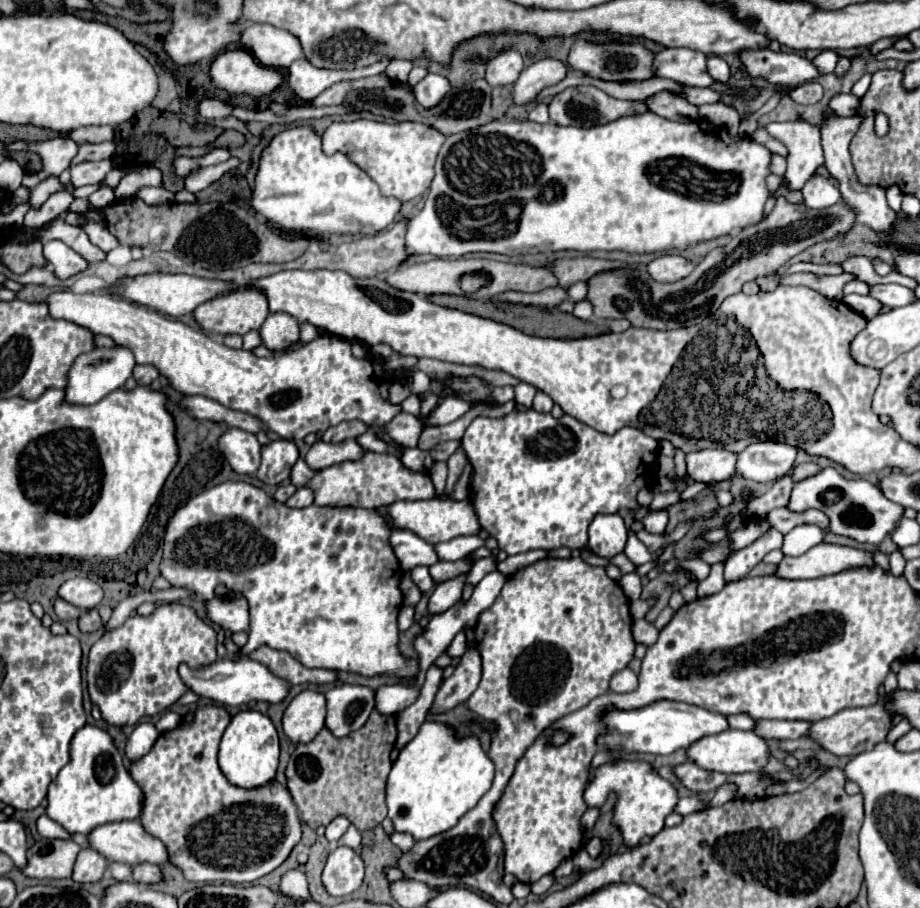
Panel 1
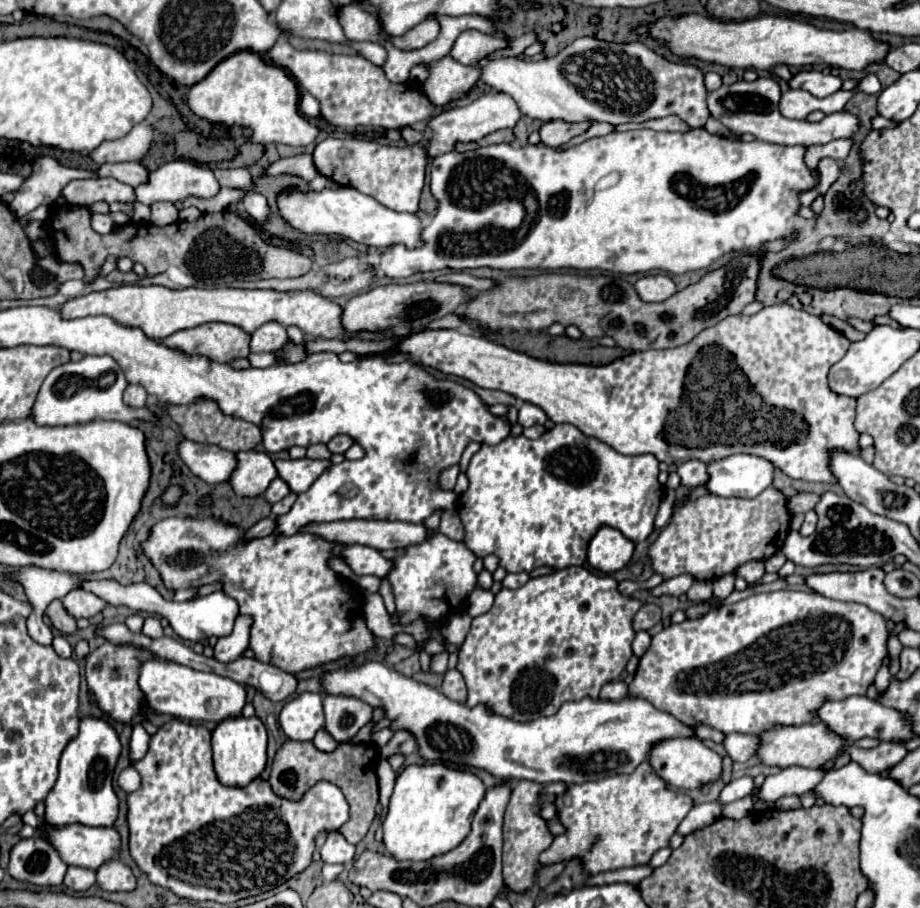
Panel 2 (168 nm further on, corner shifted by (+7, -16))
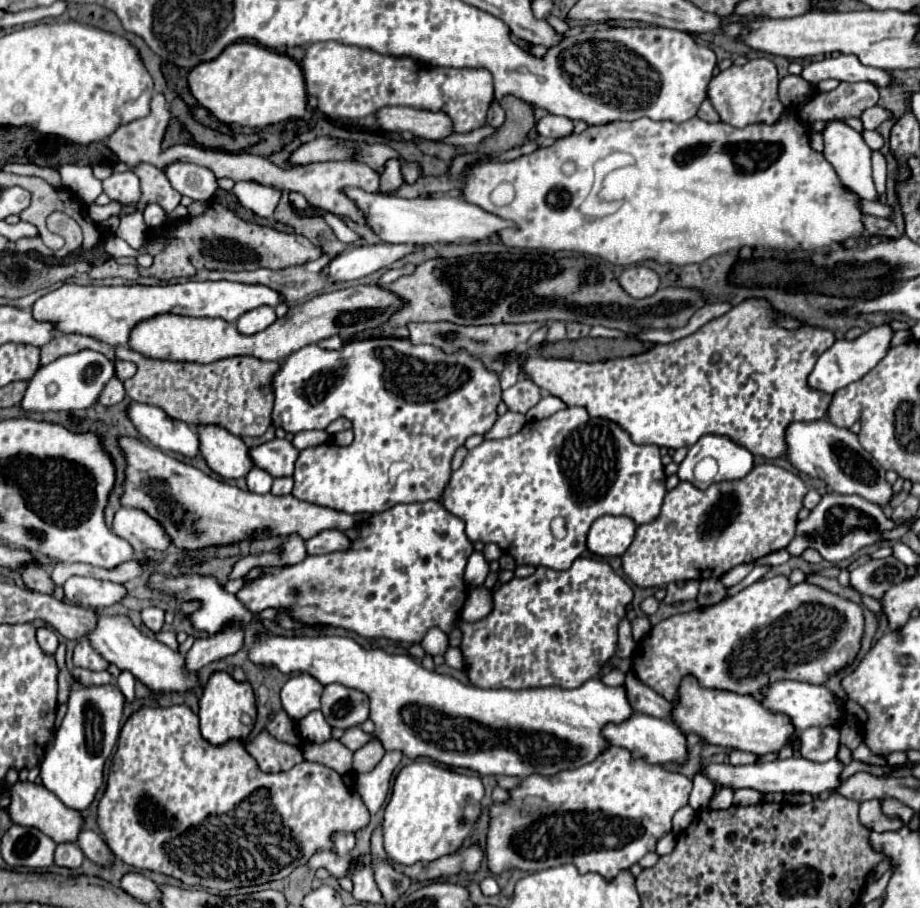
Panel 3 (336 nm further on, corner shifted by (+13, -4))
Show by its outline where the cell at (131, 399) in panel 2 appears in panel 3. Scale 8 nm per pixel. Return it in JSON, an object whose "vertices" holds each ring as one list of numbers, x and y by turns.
{"vertices":[[111,378,107,382,107,386,103,388,103,394,101,394,101,404,105,406,113,406,113,404,119,404,121,400,125,398,125,386,119,378]]}

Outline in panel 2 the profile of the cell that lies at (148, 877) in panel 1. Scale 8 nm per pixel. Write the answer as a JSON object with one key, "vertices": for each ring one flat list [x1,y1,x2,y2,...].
{"vertices":[[111,858,103,862,97,870,97,886,109,892,129,892,135,888,135,876,129,866,125,866,121,860]]}

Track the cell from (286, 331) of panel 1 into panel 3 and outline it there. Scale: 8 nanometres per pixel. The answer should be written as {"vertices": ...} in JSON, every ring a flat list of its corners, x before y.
{"vertices":[[259,306,255,310,245,312,239,322,237,322,237,330,245,336,251,336,255,332,261,332,265,328,269,328,273,322,277,320,275,310,271,306]]}

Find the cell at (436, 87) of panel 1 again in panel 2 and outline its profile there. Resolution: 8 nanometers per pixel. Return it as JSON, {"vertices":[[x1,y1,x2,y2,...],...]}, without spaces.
{"vertices":[[328,137,315,146,313,158,317,170,323,176,335,180,337,184,341,186,349,184,351,188,375,198,379,204,395,212,417,212,419,196,425,184,425,166,427,166,425,148,427,142,419,142,405,148,382,145,375,140,359,137,340,140]]}

